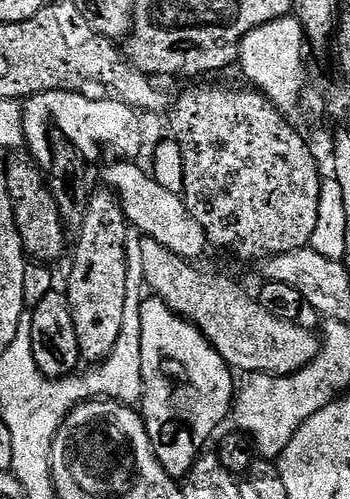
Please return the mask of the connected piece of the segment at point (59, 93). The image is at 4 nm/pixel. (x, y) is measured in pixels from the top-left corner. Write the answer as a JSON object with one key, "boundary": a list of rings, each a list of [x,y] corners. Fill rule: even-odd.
{"boundary":[[[65,89],[47,91],[39,95],[30,96],[22,105],[24,110],[24,138],[26,151],[37,166],[47,170],[51,164],[53,152],[49,149],[49,119],[73,145],[81,152],[81,155],[91,159],[96,156],[97,144],[95,140],[113,146],[121,152],[122,157],[136,159],[143,148],[142,117],[136,109],[121,100],[106,96],[99,100],[89,98],[83,92],[71,92]]]}

